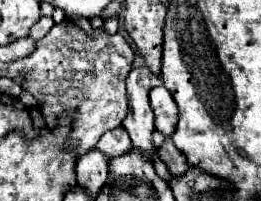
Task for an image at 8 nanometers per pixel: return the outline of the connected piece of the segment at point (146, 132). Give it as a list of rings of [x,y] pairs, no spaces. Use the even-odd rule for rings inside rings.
[[[135,67],[127,77],[127,99],[129,113],[123,119],[123,127],[127,129],[133,145],[143,151],[143,157],[153,159],[153,111],[149,105],[149,91],[157,85],[163,85],[159,75],[153,75],[149,67]]]

